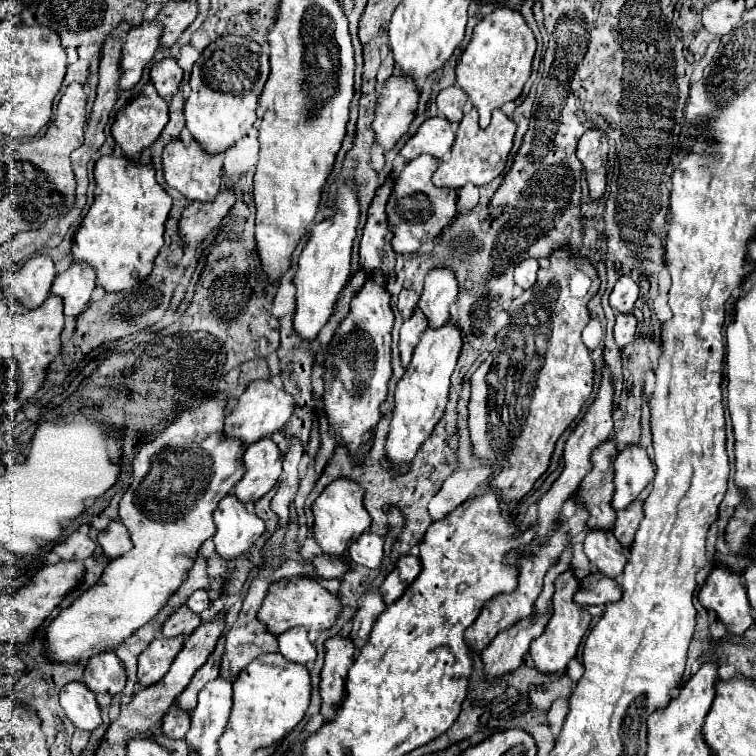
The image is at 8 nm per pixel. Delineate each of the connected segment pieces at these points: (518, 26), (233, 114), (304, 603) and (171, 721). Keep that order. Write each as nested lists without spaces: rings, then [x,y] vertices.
[[[496,9],[474,27],[472,39],[456,67],[456,85],[468,93],[472,105],[478,109],[482,129],[490,125],[492,109],[498,109],[506,101],[514,101],[520,97],[522,87],[532,73],[534,51],[536,37],[528,27],[524,15],[516,9]]]
[[[218,37],[210,43],[190,73],[190,97],[186,99],[186,127],[206,153],[224,153],[234,147],[256,123],[256,107],[268,81],[270,63],[256,41],[244,37]]]
[[[298,575],[280,579],[268,589],[268,595],[258,611],[258,617],[268,625],[270,633],[280,635],[292,627],[306,627],[308,631],[330,629],[338,621],[340,611],[342,611],[342,601],[338,595],[332,595],[316,579]]]
[[[174,703],[166,717],[164,717],[164,725],[162,725],[162,733],[172,737],[172,739],[184,739],[184,735],[190,729],[190,713],[180,709],[178,703]]]

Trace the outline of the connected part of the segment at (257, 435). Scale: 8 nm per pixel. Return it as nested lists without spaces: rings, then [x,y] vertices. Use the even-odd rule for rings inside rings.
[[[252,381],[244,393],[238,397],[238,403],[234,405],[234,409],[224,417],[226,421],[226,429],[224,433],[228,437],[240,439],[244,445],[252,445],[276,431],[280,431],[286,421],[292,415],[292,407],[294,407],[294,399],[280,389],[280,385],[276,385],[274,381]]]

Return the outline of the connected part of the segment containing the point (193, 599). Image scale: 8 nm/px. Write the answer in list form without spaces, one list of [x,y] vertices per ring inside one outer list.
[[[198,589],[190,595],[188,603],[186,603],[194,613],[202,613],[208,605],[210,605],[210,599],[208,599],[208,591],[206,589]]]

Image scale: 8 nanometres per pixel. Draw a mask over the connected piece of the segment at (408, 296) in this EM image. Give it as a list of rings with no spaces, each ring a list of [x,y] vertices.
[[[402,289],[400,291],[398,301],[396,301],[396,307],[398,307],[398,311],[400,311],[400,315],[402,315],[404,321],[414,313],[414,309],[418,305],[418,299],[420,299],[420,293],[416,293],[412,289]]]

